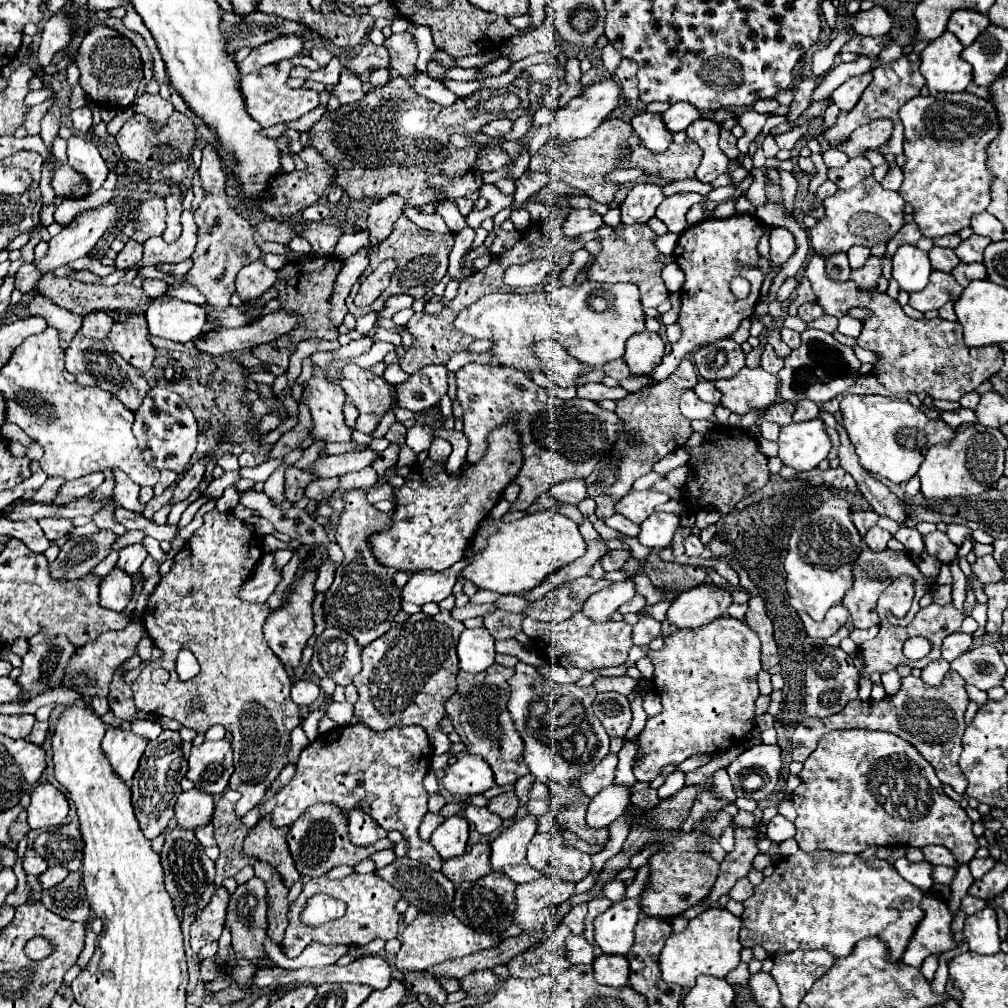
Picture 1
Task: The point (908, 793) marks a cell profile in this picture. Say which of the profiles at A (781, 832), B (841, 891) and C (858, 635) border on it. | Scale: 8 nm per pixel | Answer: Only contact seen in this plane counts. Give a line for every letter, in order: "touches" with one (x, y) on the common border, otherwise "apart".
A: touches (795, 829)
B: touches (829, 851)
C: apart

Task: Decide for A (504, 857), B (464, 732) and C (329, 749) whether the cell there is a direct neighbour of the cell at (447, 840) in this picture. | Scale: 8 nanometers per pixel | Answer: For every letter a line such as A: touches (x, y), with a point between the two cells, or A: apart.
A: apart
B: apart
C: touches (436, 851)

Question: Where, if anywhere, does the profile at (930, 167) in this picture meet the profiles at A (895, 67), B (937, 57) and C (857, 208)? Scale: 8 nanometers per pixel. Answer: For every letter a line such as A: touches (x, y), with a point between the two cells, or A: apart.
A: touches (901, 120)
B: touches (946, 92)
C: touches (900, 197)

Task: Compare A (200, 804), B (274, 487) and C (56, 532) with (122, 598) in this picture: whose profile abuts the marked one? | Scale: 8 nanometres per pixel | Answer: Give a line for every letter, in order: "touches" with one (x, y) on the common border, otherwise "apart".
A: apart
B: apart
C: apart

